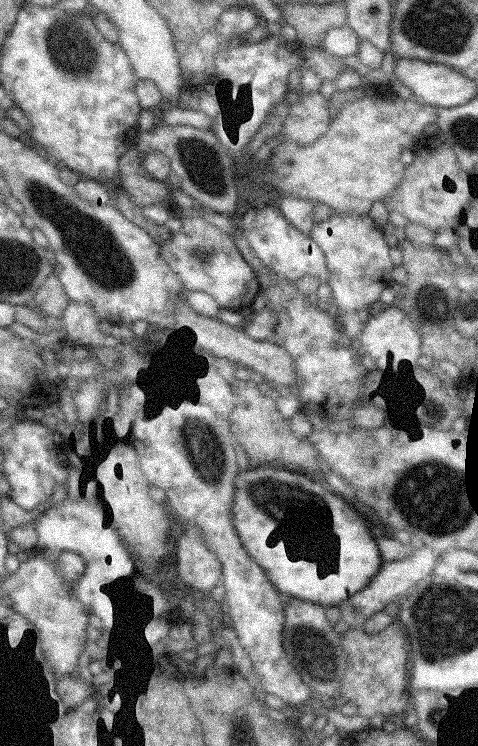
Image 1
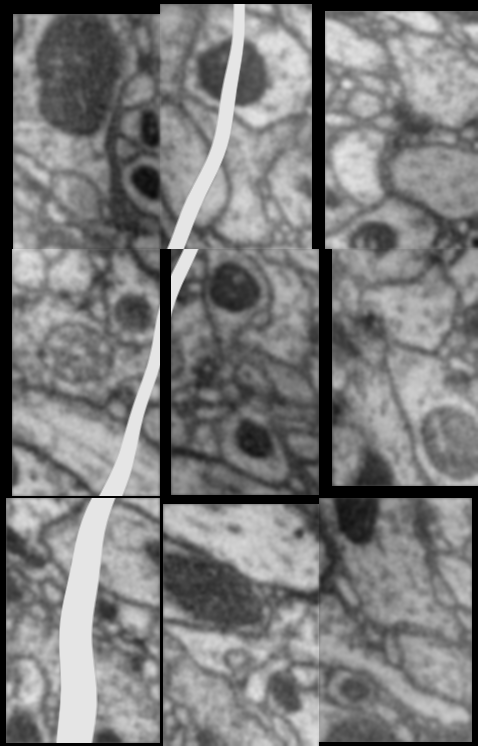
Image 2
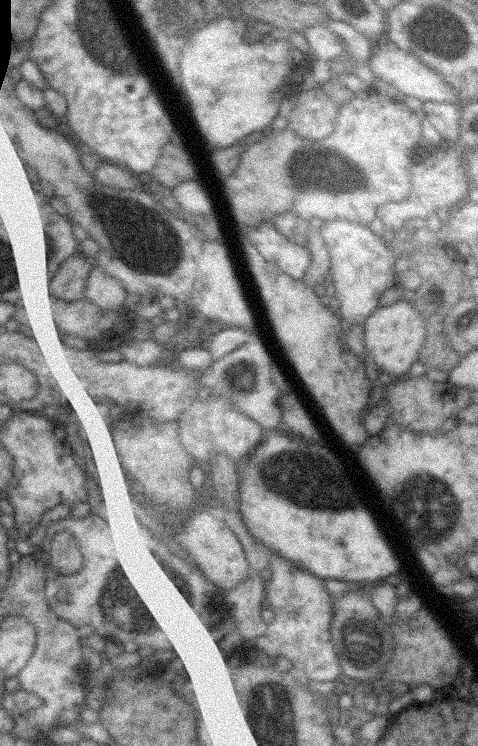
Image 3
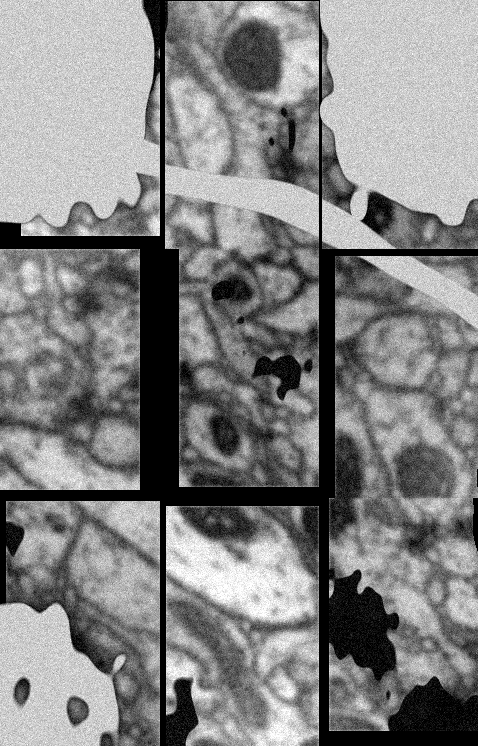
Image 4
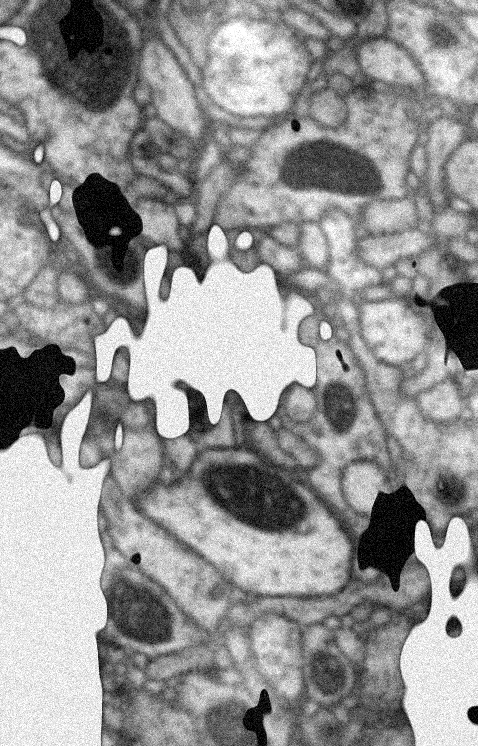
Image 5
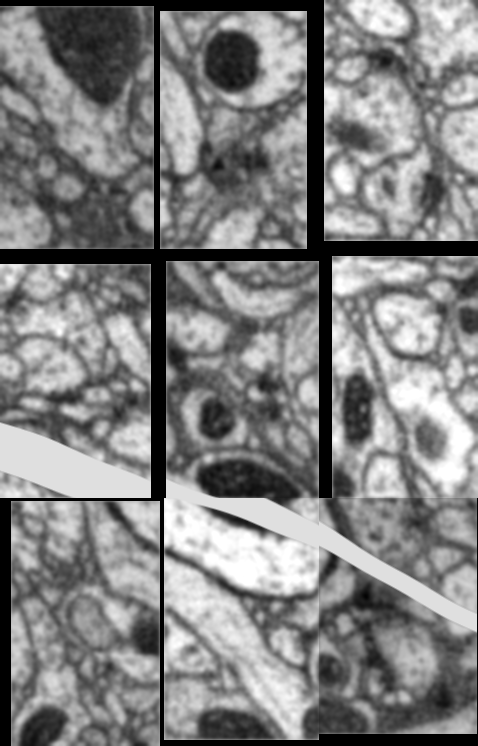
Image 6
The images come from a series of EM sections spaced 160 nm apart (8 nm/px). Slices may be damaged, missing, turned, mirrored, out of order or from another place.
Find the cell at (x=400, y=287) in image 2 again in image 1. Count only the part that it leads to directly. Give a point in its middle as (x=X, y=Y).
(x=392, y=339)

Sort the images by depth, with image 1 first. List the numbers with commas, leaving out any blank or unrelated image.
1, 3, 5, 6, 4, 2

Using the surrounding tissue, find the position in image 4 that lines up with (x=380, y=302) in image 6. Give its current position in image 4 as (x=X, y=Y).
(x=369, y=337)

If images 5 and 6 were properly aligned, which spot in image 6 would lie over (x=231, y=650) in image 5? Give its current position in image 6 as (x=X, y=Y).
(x=231, y=653)

